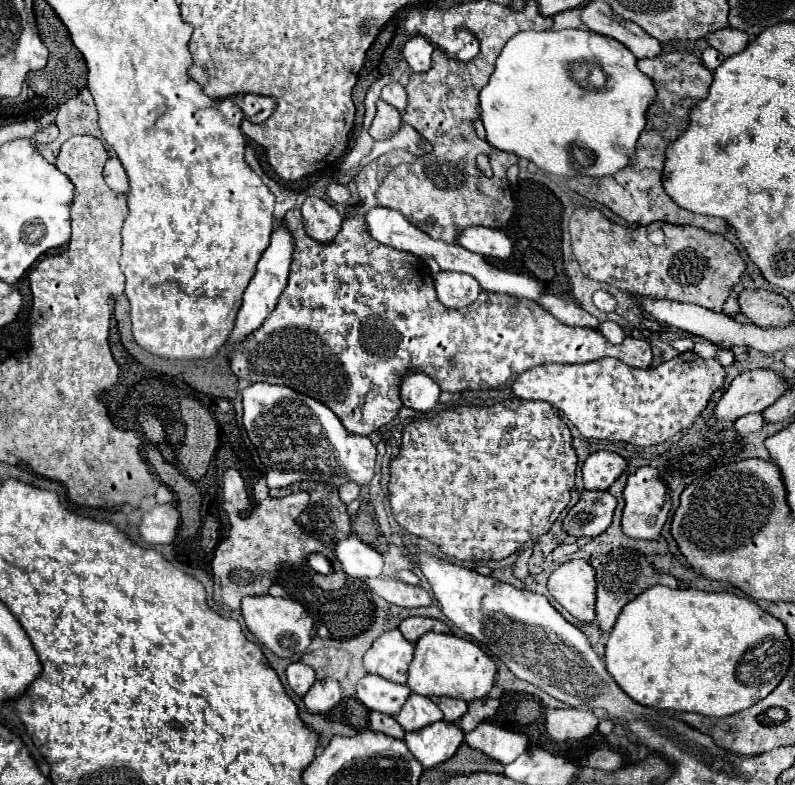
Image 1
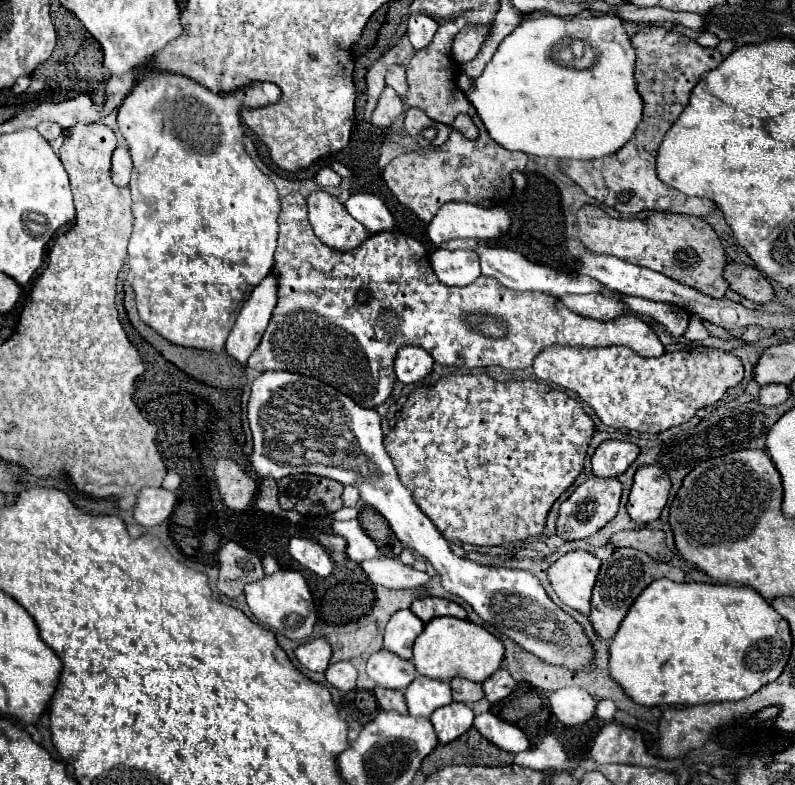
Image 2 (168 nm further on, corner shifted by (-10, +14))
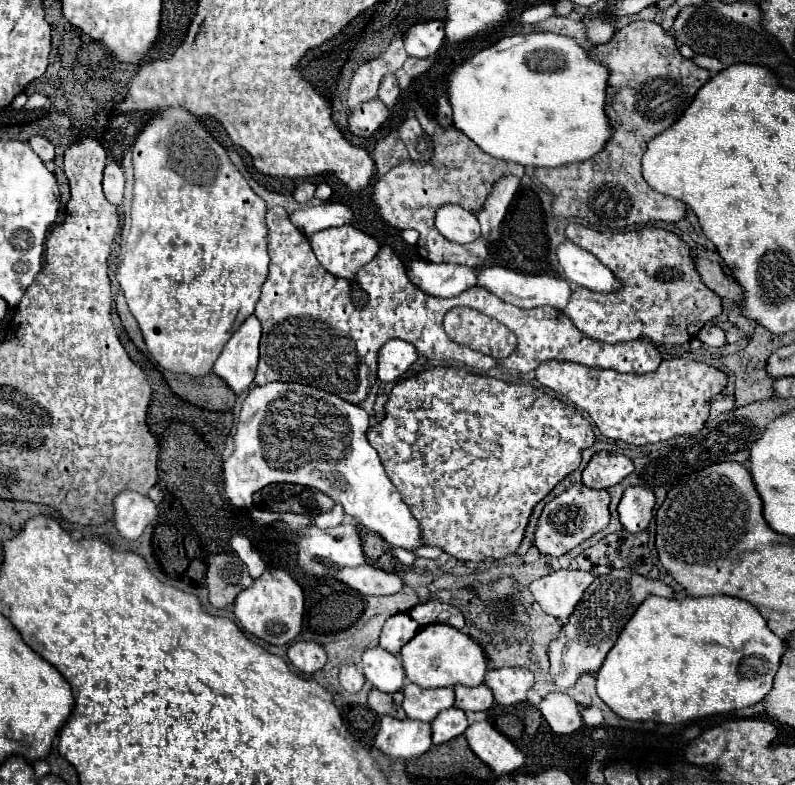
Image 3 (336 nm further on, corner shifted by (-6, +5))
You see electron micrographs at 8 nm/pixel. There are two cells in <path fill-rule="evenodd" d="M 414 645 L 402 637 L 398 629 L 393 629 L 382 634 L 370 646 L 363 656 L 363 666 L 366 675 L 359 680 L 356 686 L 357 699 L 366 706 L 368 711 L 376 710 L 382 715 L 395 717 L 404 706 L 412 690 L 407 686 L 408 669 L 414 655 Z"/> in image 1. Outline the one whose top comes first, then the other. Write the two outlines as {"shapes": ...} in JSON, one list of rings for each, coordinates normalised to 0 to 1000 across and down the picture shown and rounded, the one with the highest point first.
{"shapes":[[[[494,801],[469,818],[457,836],[457,848],[460,857],[475,859],[498,871],[512,871],[521,827],[501,801]]],[[[462,857],[449,871],[447,888],[463,906],[473,904],[481,911],[497,913],[518,884],[512,871],[491,869],[475,859]]]]}

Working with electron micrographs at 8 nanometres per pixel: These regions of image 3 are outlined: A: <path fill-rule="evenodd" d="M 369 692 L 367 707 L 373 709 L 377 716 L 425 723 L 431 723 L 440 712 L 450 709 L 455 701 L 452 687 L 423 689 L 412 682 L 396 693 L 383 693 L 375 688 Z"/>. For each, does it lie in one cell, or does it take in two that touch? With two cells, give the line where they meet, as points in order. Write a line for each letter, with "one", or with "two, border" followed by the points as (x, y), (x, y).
A: two, border (403, 690), (401, 707), (407, 718)

